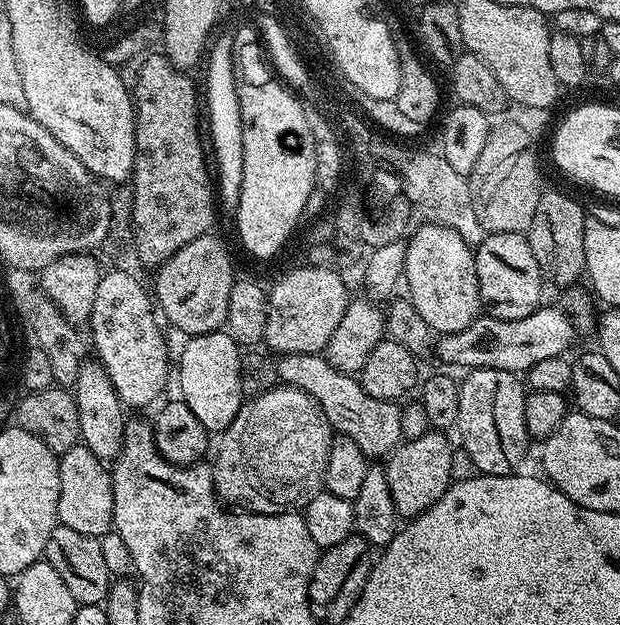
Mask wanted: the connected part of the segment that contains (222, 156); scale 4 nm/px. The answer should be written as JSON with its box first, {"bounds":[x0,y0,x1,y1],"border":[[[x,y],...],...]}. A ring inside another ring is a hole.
{"bounds":[204,39,244,210],"border":[[[225,39],[216,40],[213,60],[204,62],[204,101],[209,105],[209,121],[214,125],[214,139],[218,149],[218,160],[222,168],[222,200],[226,208],[238,210],[240,190],[244,182],[244,130],[240,118],[240,98],[233,87],[230,76],[230,44]]]}

